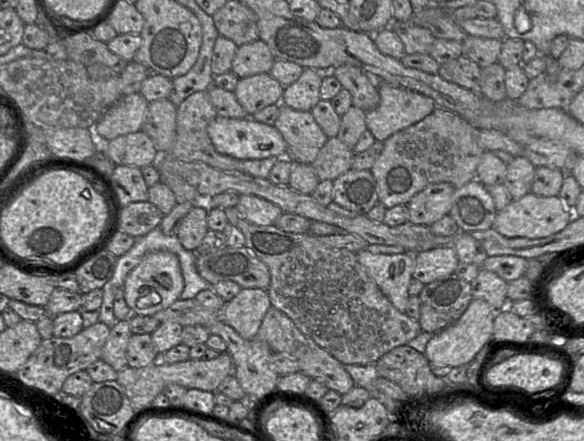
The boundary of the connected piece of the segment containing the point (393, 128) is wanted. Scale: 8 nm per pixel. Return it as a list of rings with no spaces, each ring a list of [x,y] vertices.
[[[386,82],[378,84],[378,91],[378,106],[366,112],[367,129],[377,141],[384,142],[394,133],[419,122],[437,107],[429,96]]]

